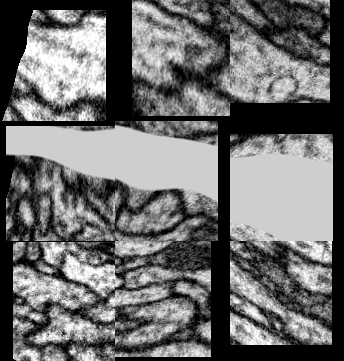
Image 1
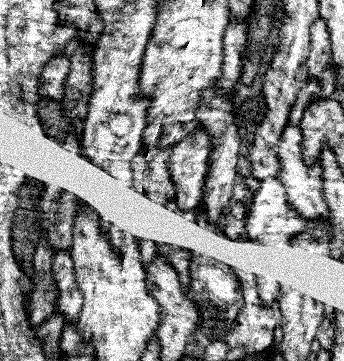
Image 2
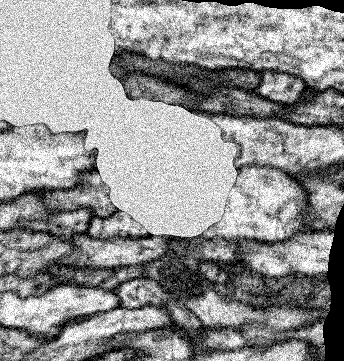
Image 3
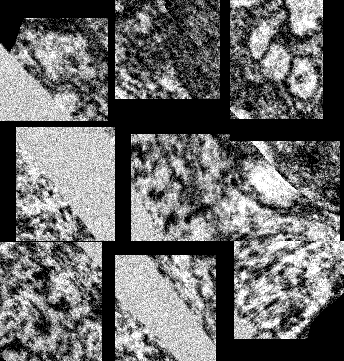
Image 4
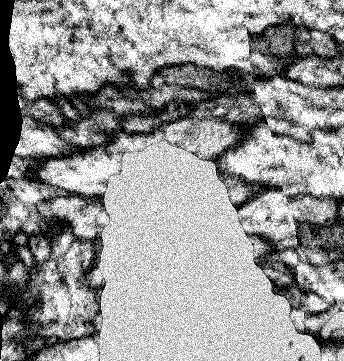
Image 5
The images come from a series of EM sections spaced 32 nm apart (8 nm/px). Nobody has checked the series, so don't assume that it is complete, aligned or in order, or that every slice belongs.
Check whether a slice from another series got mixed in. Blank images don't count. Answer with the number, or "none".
4

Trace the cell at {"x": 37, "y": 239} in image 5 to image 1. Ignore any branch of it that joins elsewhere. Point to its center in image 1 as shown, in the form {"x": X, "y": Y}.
{"x": 43, "y": 212}

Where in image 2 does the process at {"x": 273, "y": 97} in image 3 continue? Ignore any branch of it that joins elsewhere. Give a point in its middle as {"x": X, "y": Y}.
{"x": 52, "y": 84}

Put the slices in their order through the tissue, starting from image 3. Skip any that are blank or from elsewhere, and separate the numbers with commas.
3, 1, 2, 5

